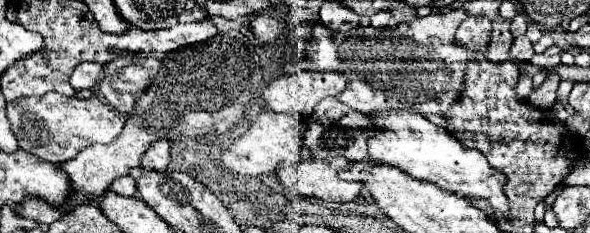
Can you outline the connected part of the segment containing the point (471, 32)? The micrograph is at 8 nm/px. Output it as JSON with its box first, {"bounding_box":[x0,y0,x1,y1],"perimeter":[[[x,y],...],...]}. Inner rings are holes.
{"bounding_box":[453,17,491,51],"perimeter":[[[467,17],[459,25],[453,41],[465,49],[483,51],[491,43],[491,19],[489,17]]]}

